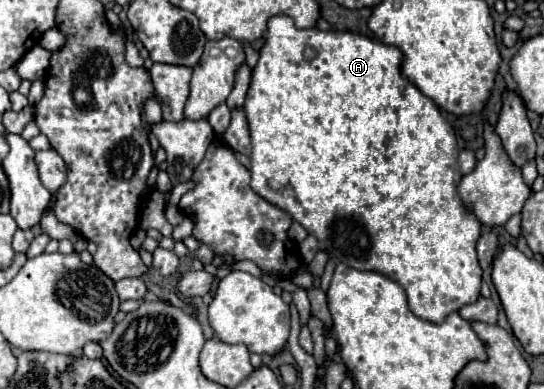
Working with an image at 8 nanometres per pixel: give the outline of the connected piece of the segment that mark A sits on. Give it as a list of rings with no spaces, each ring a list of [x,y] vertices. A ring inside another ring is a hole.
[[[272,16],[268,20],[268,30],[264,36],[264,46],[260,58],[252,70],[250,88],[246,92],[244,112],[250,124],[252,138],[252,190],[272,202],[274,206],[286,210],[296,222],[300,222],[308,234],[316,236],[320,246],[338,262],[348,262],[348,266],[360,266],[360,270],[376,270],[394,282],[398,282],[408,298],[408,308],[422,320],[442,322],[450,312],[458,312],[460,306],[474,302],[480,296],[482,268],[476,258],[476,242],[480,238],[480,222],[470,210],[464,208],[458,192],[462,174],[458,172],[458,144],[456,134],[448,120],[440,114],[440,108],[422,94],[414,84],[402,78],[400,72],[402,52],[396,46],[372,40],[354,32],[336,32],[336,30],[318,30],[304,28],[298,30],[288,16]]]

